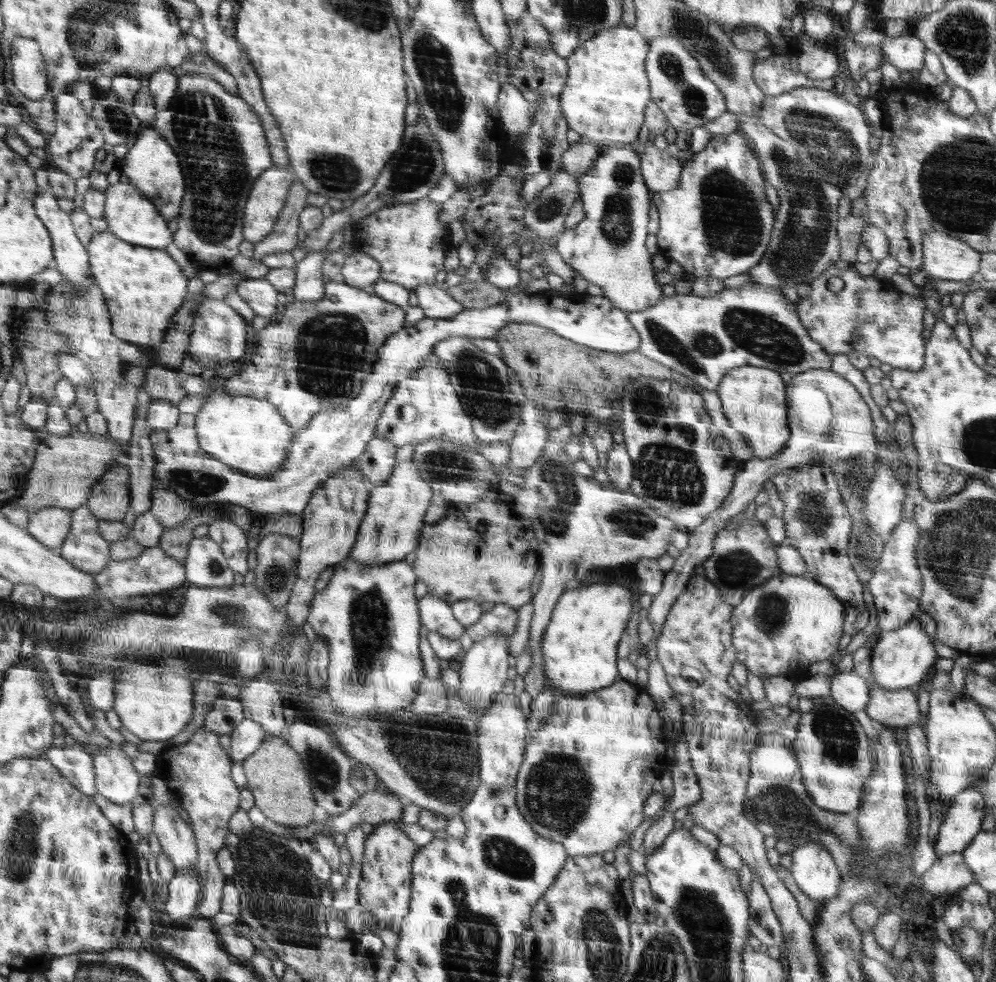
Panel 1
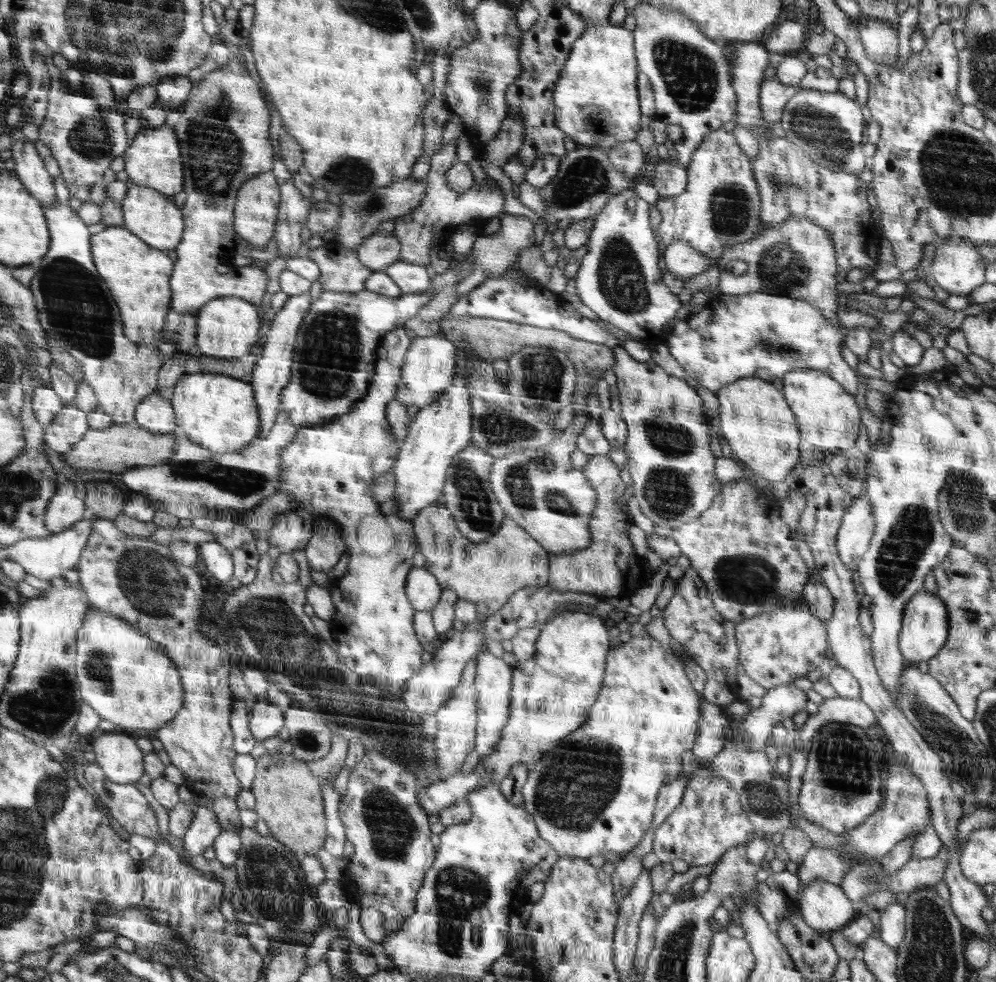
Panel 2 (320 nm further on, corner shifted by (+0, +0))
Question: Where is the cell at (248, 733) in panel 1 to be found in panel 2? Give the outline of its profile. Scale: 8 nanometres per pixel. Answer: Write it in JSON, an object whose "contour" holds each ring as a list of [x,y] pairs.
{"contour":[[[266,698],[259,699],[250,711],[249,727],[257,744],[276,736],[284,726],[284,713]]]}

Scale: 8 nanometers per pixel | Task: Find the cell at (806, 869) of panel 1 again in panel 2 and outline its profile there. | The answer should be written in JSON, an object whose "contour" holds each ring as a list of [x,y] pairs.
{"contour":[[[817,878],[800,889],[799,909],[804,922],[825,935],[841,930],[858,915],[840,886]]]}

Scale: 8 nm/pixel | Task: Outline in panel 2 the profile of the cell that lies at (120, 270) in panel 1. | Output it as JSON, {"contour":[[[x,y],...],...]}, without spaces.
{"contour":[[[107,226],[93,234],[92,255],[98,274],[105,279],[120,307],[124,334],[132,342],[143,345],[160,342],[164,318],[170,310],[170,298],[173,298],[168,278],[172,278],[174,262],[124,226]]]}

